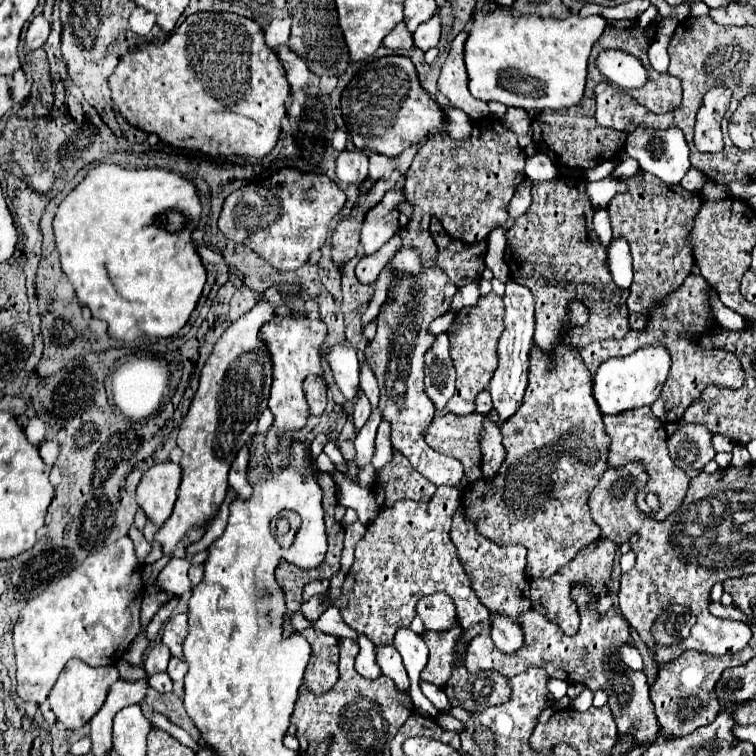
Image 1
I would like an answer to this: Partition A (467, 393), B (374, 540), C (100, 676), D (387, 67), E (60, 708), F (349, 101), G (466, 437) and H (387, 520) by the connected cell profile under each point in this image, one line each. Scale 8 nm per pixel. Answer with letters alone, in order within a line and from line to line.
A
B H
C E
D F
G

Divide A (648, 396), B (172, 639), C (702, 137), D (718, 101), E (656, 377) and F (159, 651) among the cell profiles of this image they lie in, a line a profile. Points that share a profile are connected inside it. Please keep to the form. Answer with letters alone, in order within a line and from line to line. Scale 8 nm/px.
A E
B
C D
F

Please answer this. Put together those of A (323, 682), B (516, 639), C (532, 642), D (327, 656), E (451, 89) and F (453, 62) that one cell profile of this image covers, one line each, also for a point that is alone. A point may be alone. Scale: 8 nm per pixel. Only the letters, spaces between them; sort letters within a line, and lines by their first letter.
A D
B
C
E F

